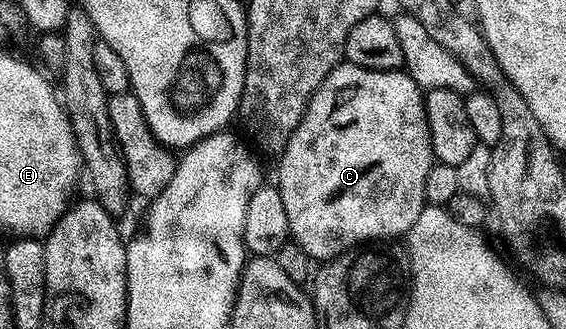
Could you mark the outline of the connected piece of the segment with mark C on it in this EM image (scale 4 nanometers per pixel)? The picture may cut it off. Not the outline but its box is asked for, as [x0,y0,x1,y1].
[275,63,434,263]

